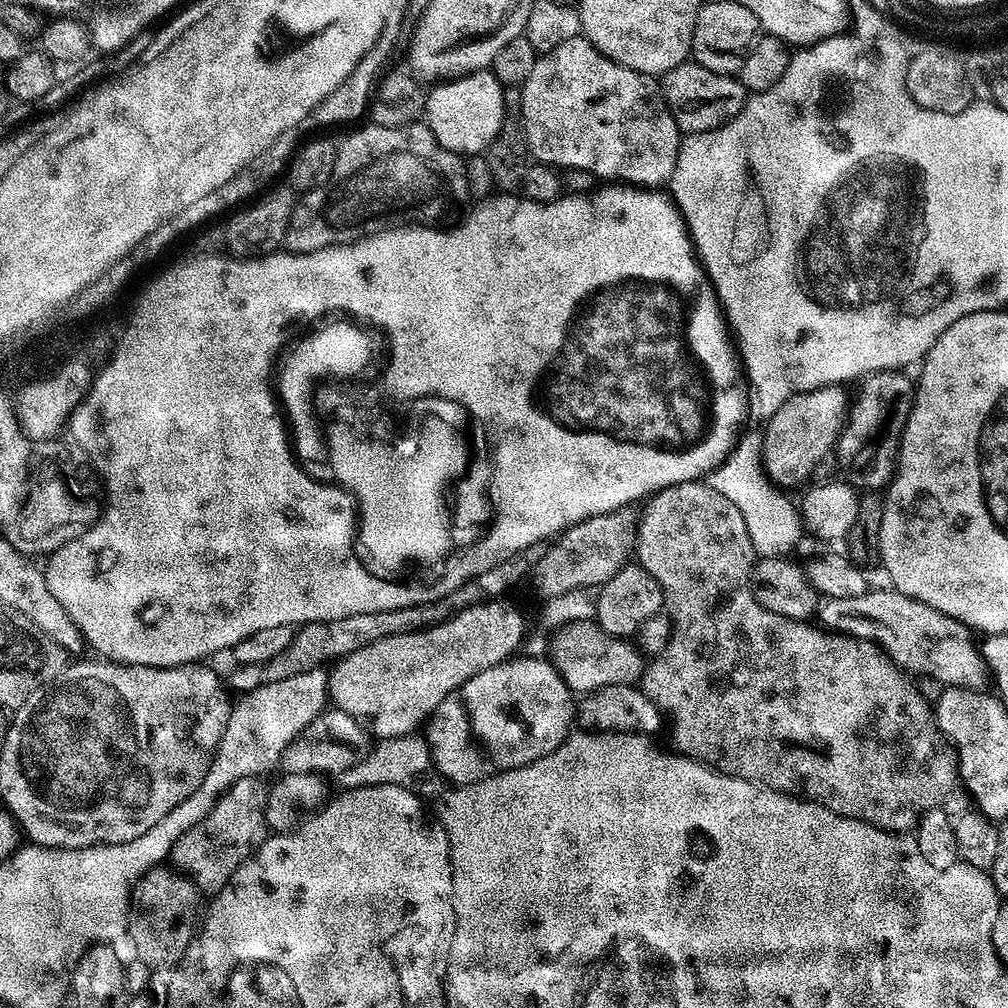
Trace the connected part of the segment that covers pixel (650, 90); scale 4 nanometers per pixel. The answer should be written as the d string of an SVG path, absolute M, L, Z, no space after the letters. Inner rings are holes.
M583 35L570 38L570 42L562 42L562 46L554 46L554 50L537 55L534 62L534 70L530 70L530 78L522 85L521 118L524 122L524 139L528 141L528 151L541 164L551 164L557 170L577 168L578 170L590 170L604 182L623 182L633 186L664 186L671 181L674 174L674 166L678 158L678 150L682 133L674 122L670 110L666 106L660 89L649 77L638 70L630 70L618 62L614 62L608 56L603 56L589 40Z

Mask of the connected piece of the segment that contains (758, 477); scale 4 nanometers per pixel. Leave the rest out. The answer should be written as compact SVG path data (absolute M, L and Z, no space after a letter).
M759 431L743 433L742 439L732 449L731 455L719 464L713 472L708 473L706 483L714 486L718 494L730 498L734 506L746 521L746 531L750 534L750 542L754 546L757 557L783 556L787 557L796 548L796 543L802 536L802 521L800 509L783 496L781 489L773 484L764 470L764 438Z

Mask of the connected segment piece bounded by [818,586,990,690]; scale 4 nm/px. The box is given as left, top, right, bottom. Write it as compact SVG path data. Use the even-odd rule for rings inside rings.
M873 587L866 594L858 594L854 598L829 596L819 605L818 620L825 629L858 636L863 640L873 640L875 644L879 644L883 648L888 656L892 657L895 664L909 674L915 674L917 677L938 678L938 682L942 682L950 688L984 690L989 687L990 669L972 629L967 628L962 622L950 618L950 614L942 614L942 610L934 610L934 606L926 606L891 587Z

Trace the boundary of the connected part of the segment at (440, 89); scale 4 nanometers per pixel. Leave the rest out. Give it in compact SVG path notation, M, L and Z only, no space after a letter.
M490 70L471 72L465 76L457 76L455 80L446 80L435 85L433 92L429 91L424 97L423 119L428 129L438 138L438 142L446 150L467 158L483 153L492 145L492 139L500 133L504 118L503 92L505 85Z

